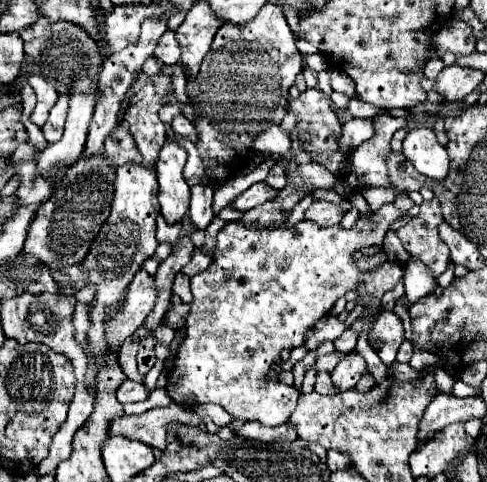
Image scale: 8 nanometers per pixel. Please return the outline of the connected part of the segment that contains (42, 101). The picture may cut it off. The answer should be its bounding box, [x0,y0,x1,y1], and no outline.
[27,74,57,126]

